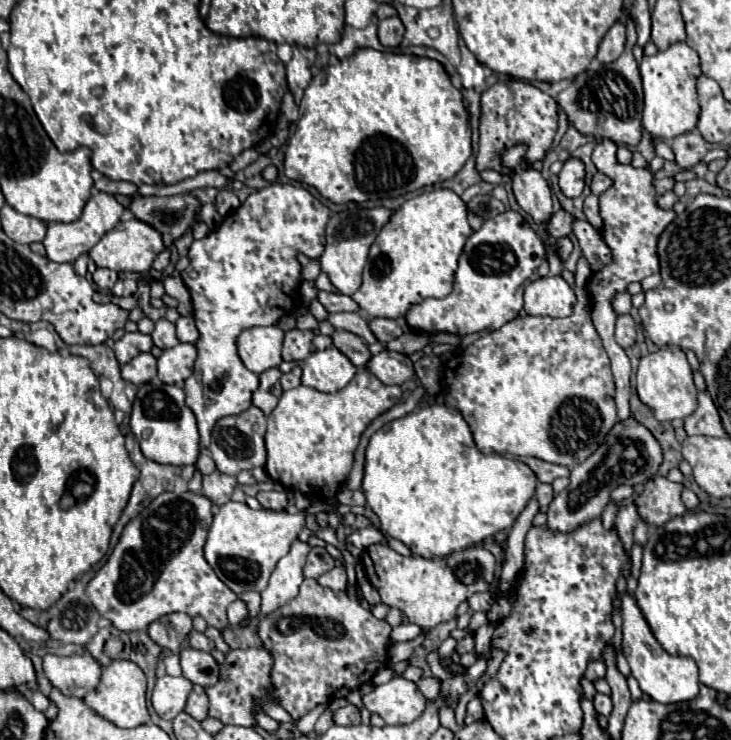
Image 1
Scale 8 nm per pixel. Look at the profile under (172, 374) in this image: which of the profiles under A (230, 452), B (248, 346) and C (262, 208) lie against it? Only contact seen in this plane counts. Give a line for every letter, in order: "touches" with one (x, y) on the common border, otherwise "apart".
A: apart
B: apart
C: touches (193, 365)

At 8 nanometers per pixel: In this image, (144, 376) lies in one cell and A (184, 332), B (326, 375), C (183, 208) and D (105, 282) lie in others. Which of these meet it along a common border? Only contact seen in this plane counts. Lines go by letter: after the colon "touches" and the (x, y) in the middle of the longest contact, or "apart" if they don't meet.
A: apart
B: apart
C: apart
D: apart

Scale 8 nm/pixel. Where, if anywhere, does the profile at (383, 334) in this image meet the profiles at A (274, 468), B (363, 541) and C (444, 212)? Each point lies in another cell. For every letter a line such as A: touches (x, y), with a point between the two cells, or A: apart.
A: apart
B: apart
C: touches (384, 317)

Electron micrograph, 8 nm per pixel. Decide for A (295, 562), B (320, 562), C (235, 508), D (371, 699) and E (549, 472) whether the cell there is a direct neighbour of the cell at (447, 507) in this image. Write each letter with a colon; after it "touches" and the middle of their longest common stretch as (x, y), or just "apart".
A: apart
B: apart
C: touches (376, 515)
D: apart
E: touches (529, 467)

